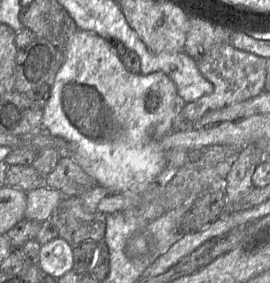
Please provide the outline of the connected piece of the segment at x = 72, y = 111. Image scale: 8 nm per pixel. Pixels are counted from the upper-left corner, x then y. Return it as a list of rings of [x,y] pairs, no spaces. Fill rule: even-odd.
[[[77,30],[64,48],[64,62],[55,76],[50,97],[43,107],[43,128],[53,136],[61,137],[71,146],[72,159],[102,187],[125,192],[144,192],[157,182],[167,167],[166,152],[159,140],[172,130],[173,123],[180,113],[181,100],[174,82],[163,72],[153,72],[147,75],[134,74],[126,69],[112,42],[92,31]]]

